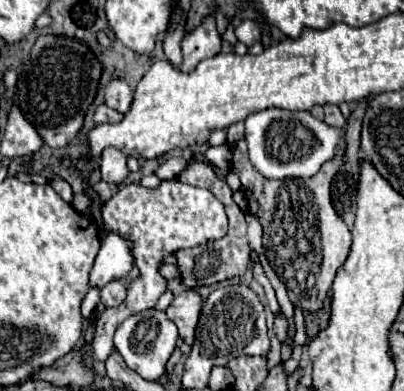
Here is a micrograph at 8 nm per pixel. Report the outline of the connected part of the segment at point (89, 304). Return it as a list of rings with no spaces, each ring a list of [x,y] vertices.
[[[91,288],[91,290],[87,292],[83,304],[81,304],[81,314],[83,314],[83,318],[89,318],[89,314],[97,308],[97,304],[99,304],[99,288]]]

